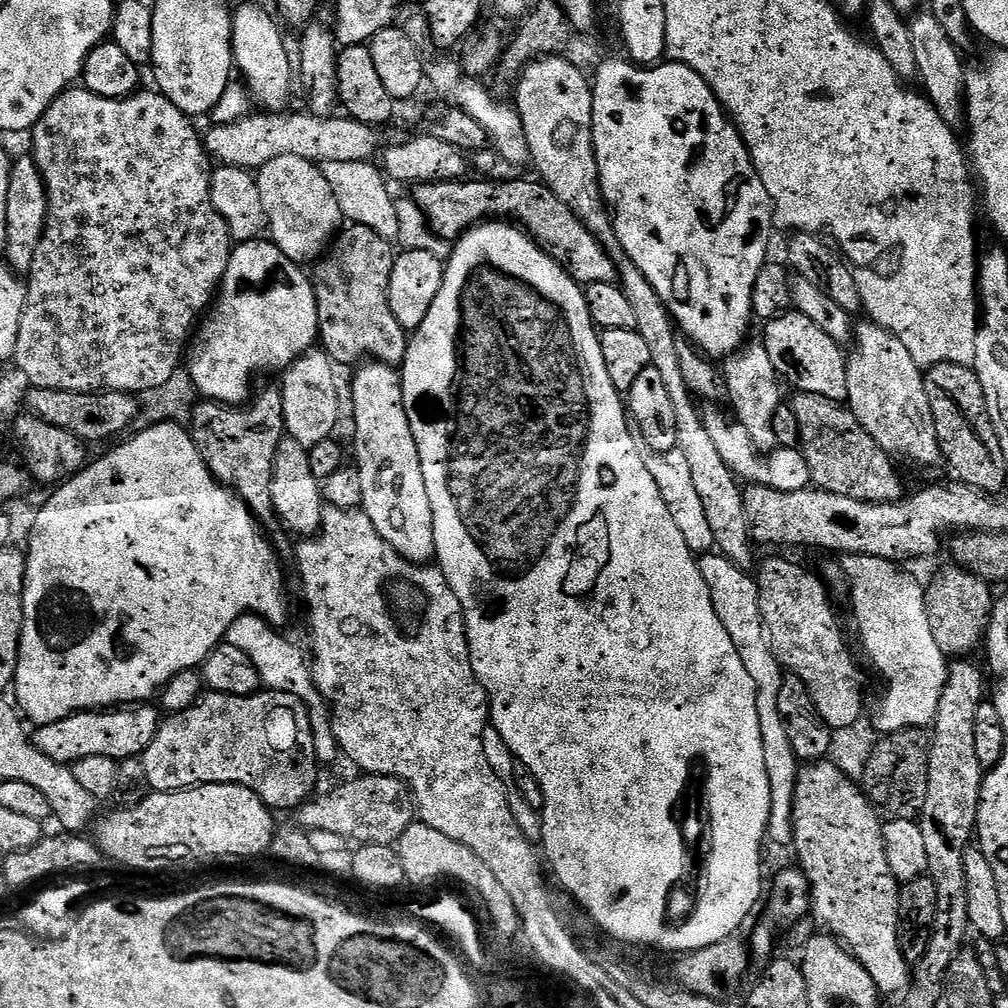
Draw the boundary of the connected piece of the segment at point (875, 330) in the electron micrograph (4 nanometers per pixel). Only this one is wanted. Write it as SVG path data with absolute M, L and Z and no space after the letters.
M867 322L857 323L854 328L856 352L848 352L846 363L846 390L848 391L847 407L858 418L858 422L878 442L883 452L893 458L901 456L920 468L932 468L941 463L940 439L936 436L936 423L932 420L932 407L928 395L924 392L924 372L921 365L910 358L910 350L894 334L890 334L880 324Z

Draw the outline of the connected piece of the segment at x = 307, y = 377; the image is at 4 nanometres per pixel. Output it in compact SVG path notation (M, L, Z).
M309 351L288 365L283 373L284 385L278 389L284 407L285 433L309 450L318 442L329 439L340 420L340 388L336 385L333 357L327 351L316 351Z

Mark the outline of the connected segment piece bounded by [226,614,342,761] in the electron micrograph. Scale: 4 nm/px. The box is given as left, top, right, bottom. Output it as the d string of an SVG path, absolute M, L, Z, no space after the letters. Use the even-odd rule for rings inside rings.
M245 614L228 627L227 643L238 646L242 654L252 659L254 665L260 671L263 683L269 689L281 692L292 692L303 704L308 705L308 711L312 717L312 733L316 739L316 755L321 761L341 759L340 745L333 734L332 718L326 697L316 686L312 678L312 670L309 661L304 661L304 652L296 644L291 644L280 632L271 628L269 621L260 614Z

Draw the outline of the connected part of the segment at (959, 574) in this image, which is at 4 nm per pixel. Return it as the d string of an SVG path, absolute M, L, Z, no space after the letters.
M944 564L932 579L927 581L925 606L929 614L930 627L938 646L948 658L960 658L971 648L981 647L982 629L986 624L986 608L972 604L972 596L986 596L991 585L957 564Z

